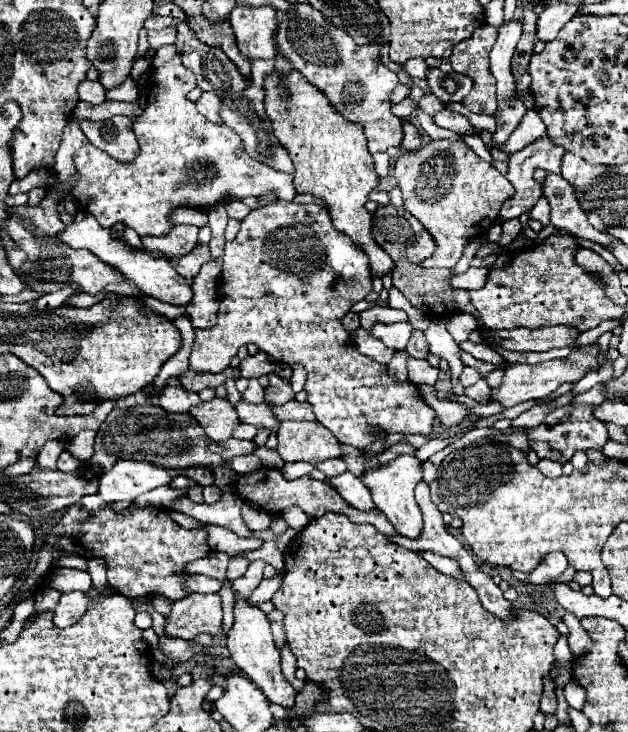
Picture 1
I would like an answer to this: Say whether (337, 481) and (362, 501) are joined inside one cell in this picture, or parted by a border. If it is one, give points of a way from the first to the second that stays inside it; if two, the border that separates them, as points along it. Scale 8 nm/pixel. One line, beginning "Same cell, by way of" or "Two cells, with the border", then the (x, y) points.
Same cell, by way of (354, 491)

